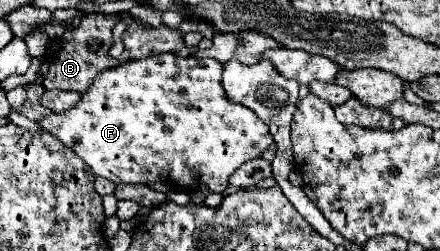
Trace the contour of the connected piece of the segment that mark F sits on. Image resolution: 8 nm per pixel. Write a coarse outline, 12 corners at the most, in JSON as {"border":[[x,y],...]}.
{"border":[[212,58],[100,72],[38,120],[114,184],[228,188],[274,140]]}

